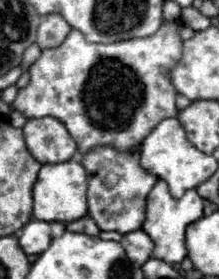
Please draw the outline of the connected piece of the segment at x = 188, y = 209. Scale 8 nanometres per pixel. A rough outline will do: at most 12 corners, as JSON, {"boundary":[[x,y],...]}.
{"boundary":[[157,181],[141,227],[153,257],[181,263],[185,229],[203,217],[203,199],[189,189],[171,197]]}

